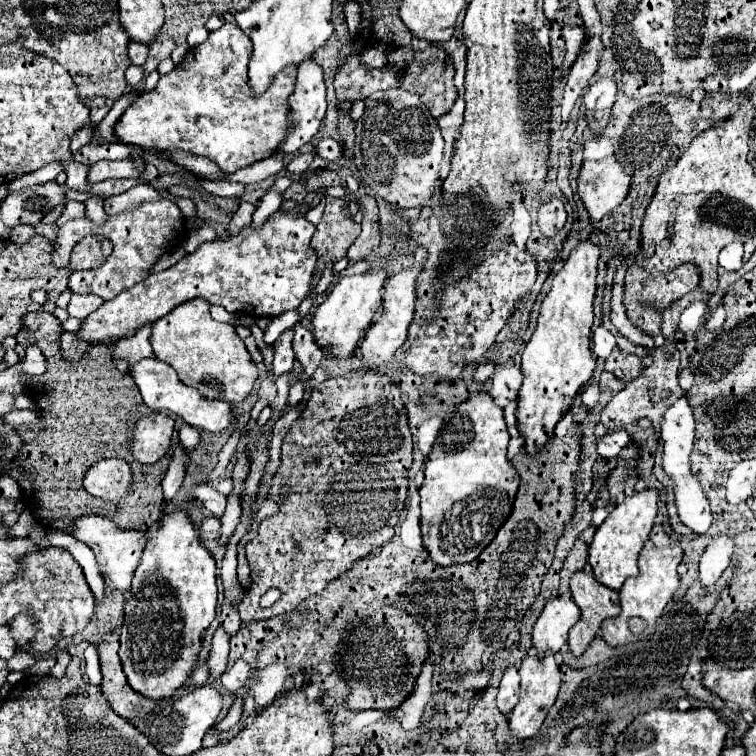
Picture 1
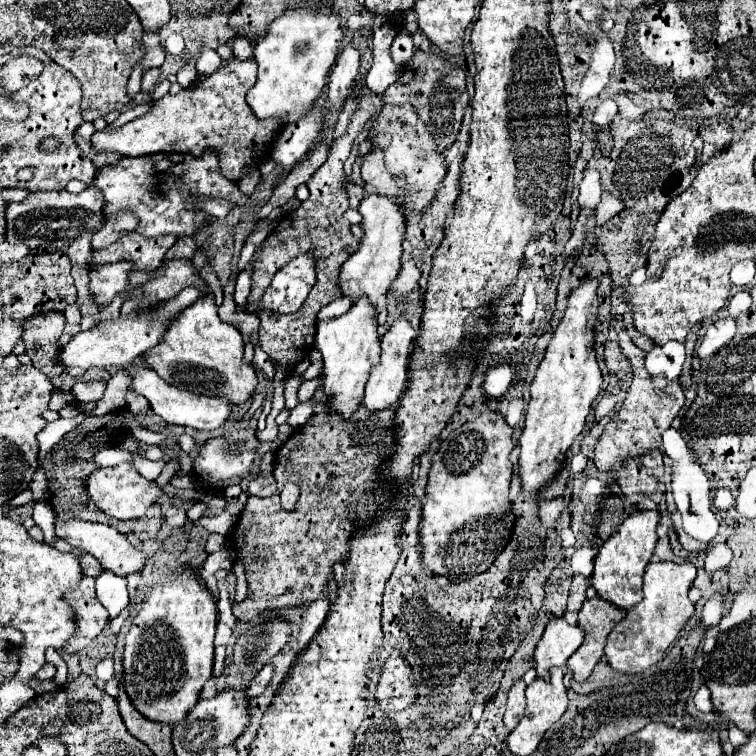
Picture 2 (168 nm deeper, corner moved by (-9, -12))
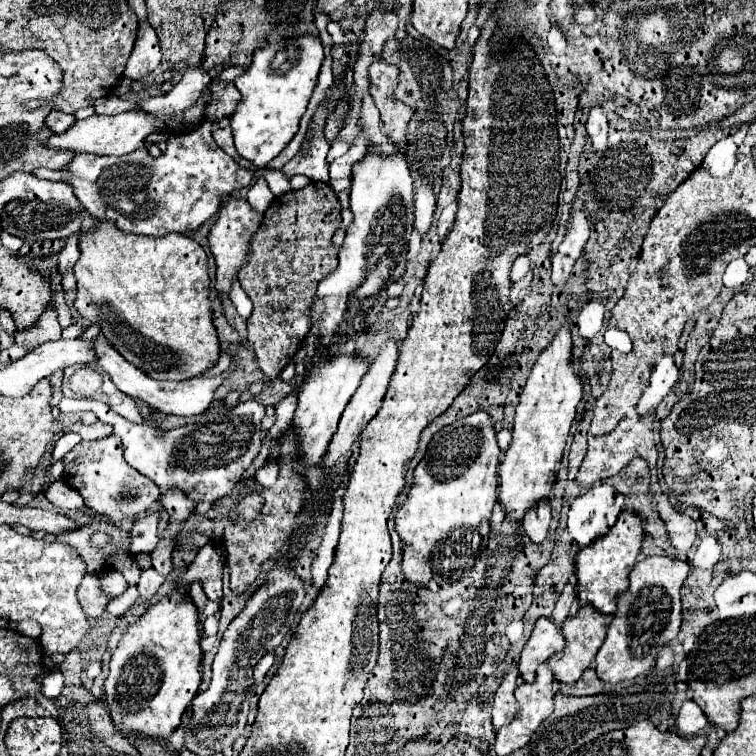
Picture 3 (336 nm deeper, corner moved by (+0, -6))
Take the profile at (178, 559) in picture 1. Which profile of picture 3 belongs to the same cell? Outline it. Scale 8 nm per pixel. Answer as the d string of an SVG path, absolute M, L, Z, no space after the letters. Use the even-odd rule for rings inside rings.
M171 592L129 626L111 656L103 692L117 732L123 736L139 734L167 740L181 724L179 718L197 694L201 682L199 662L197 608L187 596Z

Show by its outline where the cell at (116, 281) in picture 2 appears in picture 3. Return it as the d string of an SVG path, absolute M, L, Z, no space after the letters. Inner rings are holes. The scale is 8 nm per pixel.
M95 220L93 228L87 234L83 234L83 238L79 240L79 260L75 262L75 278L77 278L77 298L75 298L77 312L85 320L89 320L93 324L99 324L101 326L101 334L109 340L109 344L123 358L127 358L131 364L139 366L139 370L145 370L147 376L151 376L155 380L189 380L189 378L195 378L195 376L203 374L205 370L209 370L211 366L217 364L217 360L219 360L219 340L217 340L217 332L215 332L215 326L213 326L211 304L209 304L207 254L201 248L201 244L197 244L189 236L183 236L183 234L165 234L163 238L159 238L159 236L127 234L127 232L119 230L115 226L115 222L97 222Z

